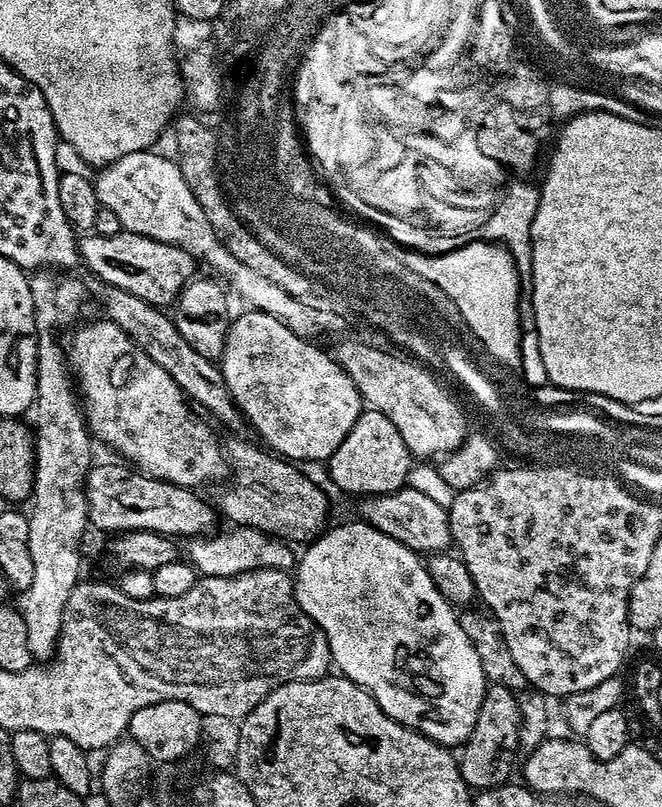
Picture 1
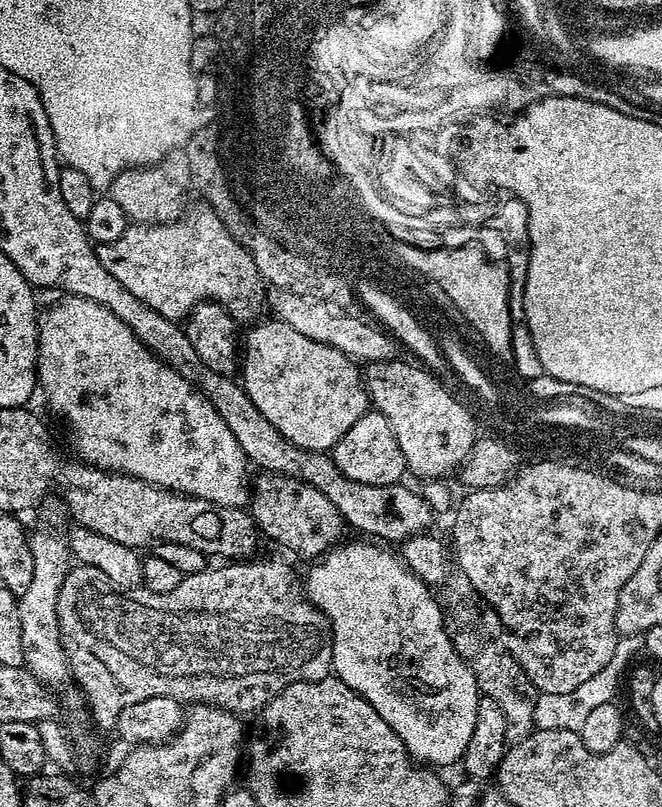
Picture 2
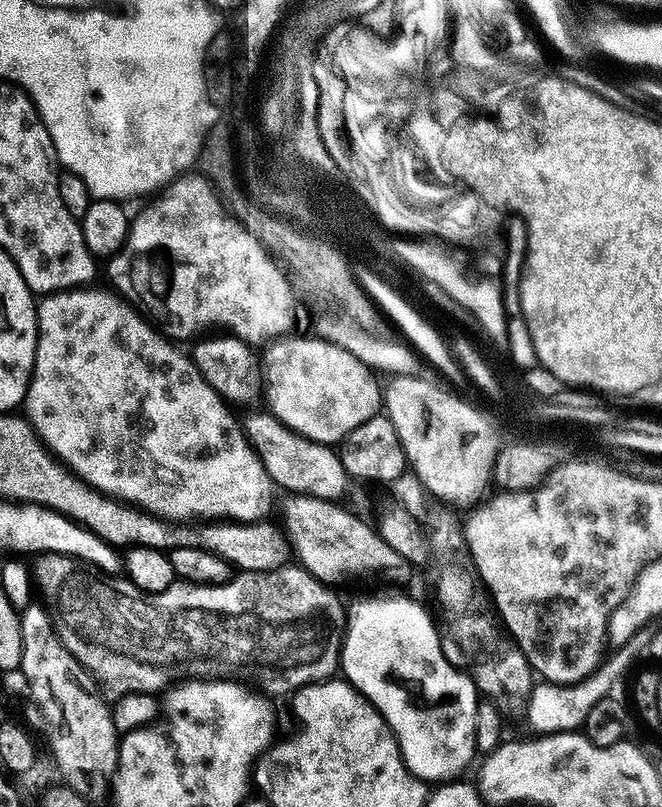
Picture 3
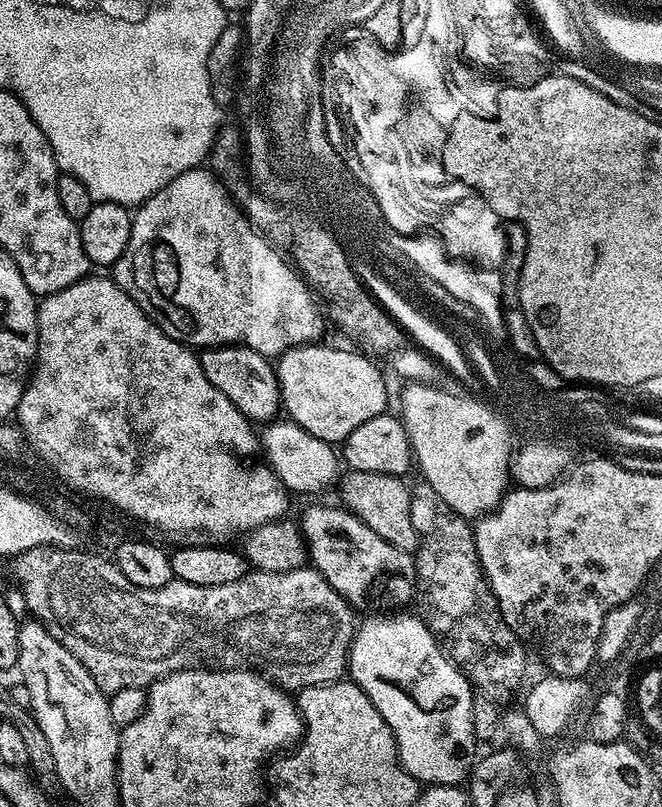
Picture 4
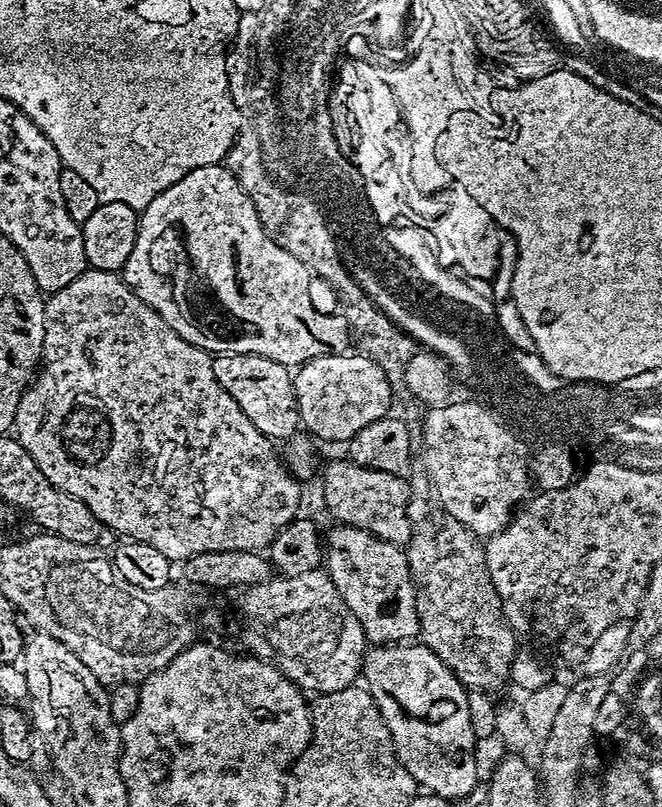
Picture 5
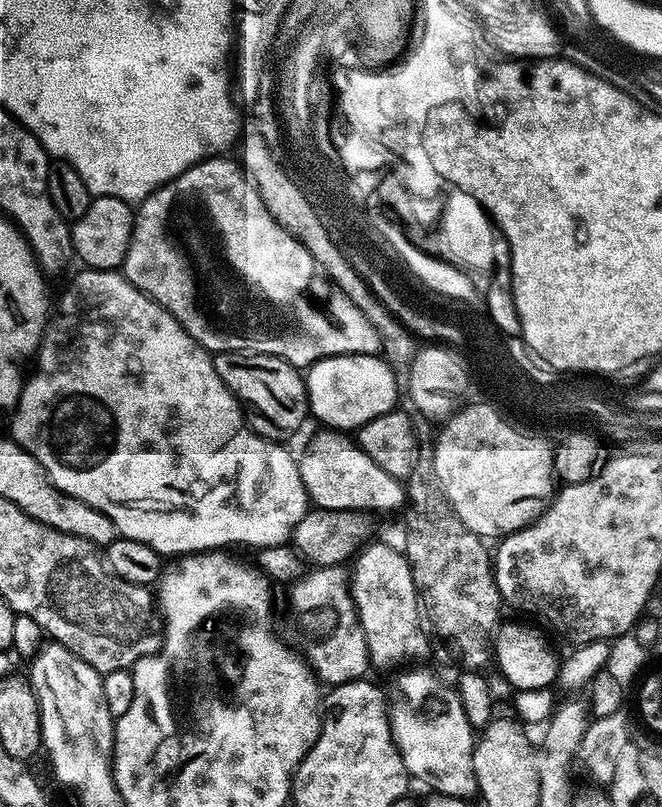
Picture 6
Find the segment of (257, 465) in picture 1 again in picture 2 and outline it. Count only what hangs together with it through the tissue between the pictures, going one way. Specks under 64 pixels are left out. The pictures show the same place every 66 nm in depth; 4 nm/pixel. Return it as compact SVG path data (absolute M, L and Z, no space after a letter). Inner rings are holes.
M260 474L260 477L255 477L254 480L254 491L250 496L250 515L253 520L256 521L257 529L261 533L264 532L269 536L270 539L273 540L276 544L281 544L284 548L289 548L292 552L297 552L300 556L312 556L311 558L320 558L323 557L324 553L332 551L333 548L336 547L337 544L341 543L342 537L340 536L343 532L346 532L346 525L344 519L340 517L338 514L338 510L334 506L334 502L330 502L330 498L326 498L326 494L322 494L322 490L318 490L314 486L310 486L309 484L303 484L301 480L295 480L294 478L290 478L289 476L273 476L271 474Z

